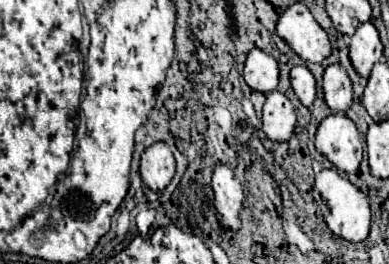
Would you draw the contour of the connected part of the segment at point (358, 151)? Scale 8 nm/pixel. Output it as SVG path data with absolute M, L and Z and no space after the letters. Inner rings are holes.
M344 113L328 115L316 131L314 139L316 151L324 155L336 169L352 173L358 169L362 161L362 139L352 123Z

